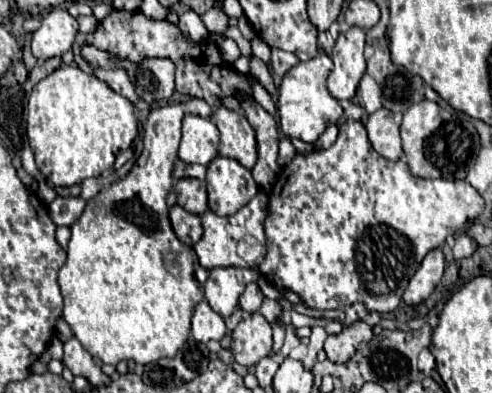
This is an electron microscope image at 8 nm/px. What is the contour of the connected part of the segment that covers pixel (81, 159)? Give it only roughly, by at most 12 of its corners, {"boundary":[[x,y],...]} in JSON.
{"boundary":[[75,65],[33,87],[35,163],[99,177],[137,137],[133,103]]}

